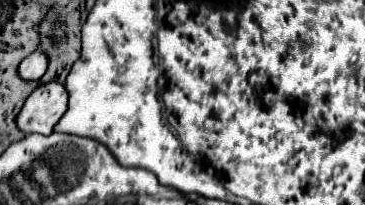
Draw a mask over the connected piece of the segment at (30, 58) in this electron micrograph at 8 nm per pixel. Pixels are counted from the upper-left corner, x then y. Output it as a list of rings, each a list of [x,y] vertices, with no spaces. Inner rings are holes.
[[[35,51],[35,53],[27,55],[25,61],[21,61],[19,75],[27,81],[31,81],[31,79],[39,81],[43,77],[45,69],[47,69],[47,55],[43,51]]]

